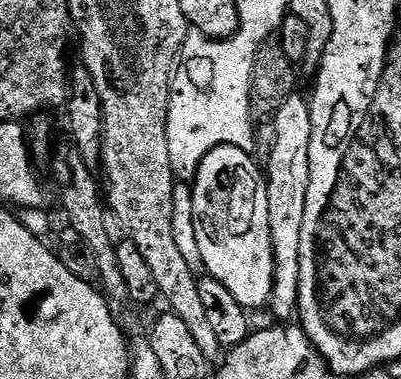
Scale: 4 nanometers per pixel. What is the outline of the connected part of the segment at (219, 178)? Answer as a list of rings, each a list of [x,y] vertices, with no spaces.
[[[216,147],[202,158],[194,173],[192,186],[194,192],[190,195],[190,215],[194,218],[194,243],[198,246],[198,255],[202,258],[205,274],[211,275],[216,281],[220,281],[220,285],[224,285],[224,289],[228,289],[228,293],[232,293],[232,297],[236,297],[236,301],[243,309],[251,309],[250,307],[265,308],[270,301],[272,293],[272,285],[274,284],[274,250],[272,249],[272,241],[270,240],[270,226],[268,225],[268,197],[266,196],[266,185],[263,176],[260,174],[260,167],[254,164],[255,156],[251,152],[240,149],[239,147]]]

